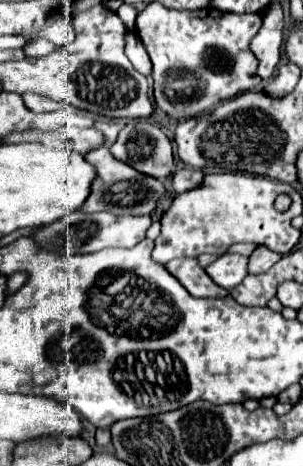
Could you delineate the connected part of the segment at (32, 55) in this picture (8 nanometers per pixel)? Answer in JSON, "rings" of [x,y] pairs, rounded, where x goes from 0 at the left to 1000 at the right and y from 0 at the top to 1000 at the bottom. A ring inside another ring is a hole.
{"rings":[[[135,79],[125,84],[109,84],[109,88],[89,88],[76,101],[69,101],[83,112],[83,127],[129,127],[129,122],[142,122],[142,118],[162,118],[168,109],[208,109],[208,101],[188,101],[188,97],[175,97],[168,88],[155,88],[149,79]]]}

